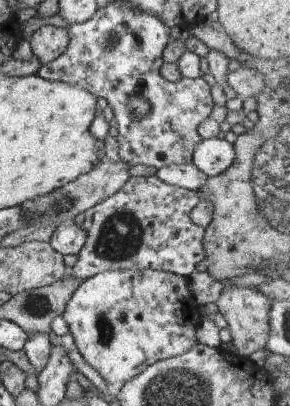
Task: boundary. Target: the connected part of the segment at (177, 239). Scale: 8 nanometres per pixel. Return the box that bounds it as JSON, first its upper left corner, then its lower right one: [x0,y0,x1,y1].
[67,175,206,282]

